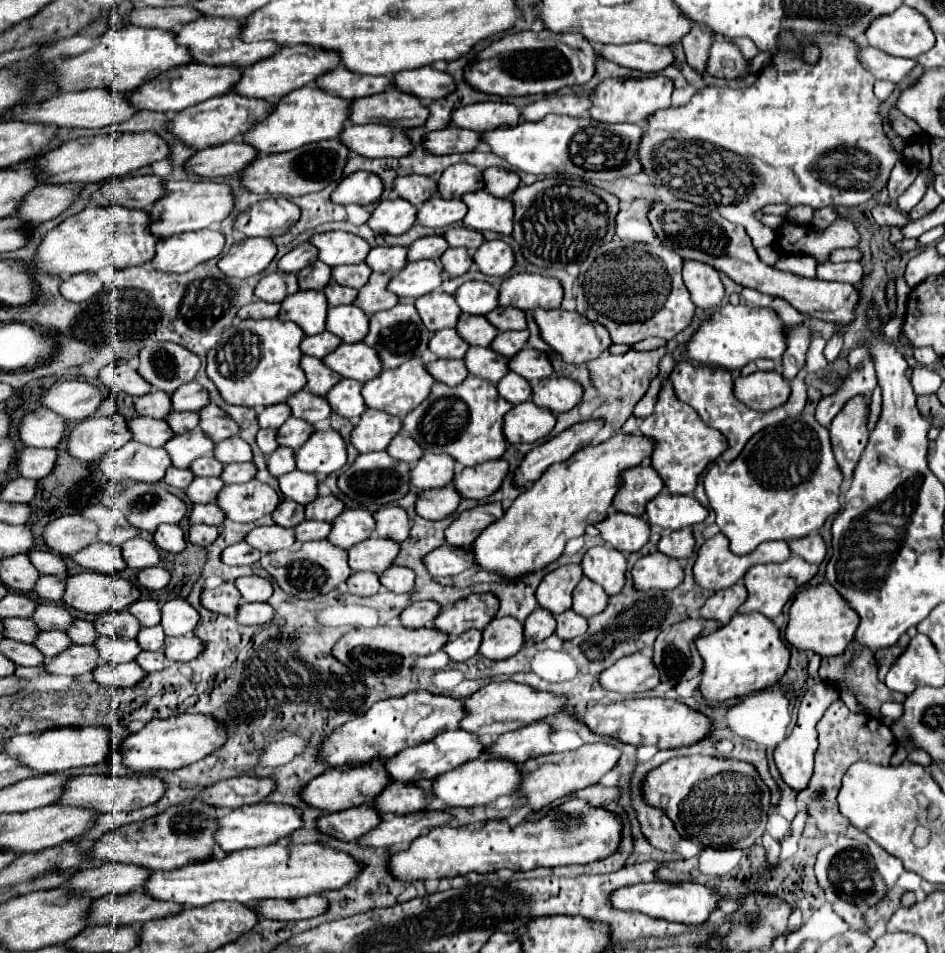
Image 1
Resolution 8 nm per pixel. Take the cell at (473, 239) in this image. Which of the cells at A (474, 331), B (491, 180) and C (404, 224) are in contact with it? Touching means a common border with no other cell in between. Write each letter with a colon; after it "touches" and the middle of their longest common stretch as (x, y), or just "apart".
A: apart
B: apart
C: apart

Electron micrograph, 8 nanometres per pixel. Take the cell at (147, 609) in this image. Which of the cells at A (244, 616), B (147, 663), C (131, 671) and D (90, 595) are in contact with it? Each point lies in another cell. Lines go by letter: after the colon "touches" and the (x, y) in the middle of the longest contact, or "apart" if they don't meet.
A: apart
B: apart
C: apart
D: touches (134, 602)

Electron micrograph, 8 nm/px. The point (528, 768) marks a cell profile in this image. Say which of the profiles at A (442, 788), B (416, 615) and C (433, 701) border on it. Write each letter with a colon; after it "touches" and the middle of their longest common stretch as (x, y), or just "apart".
A: touches (522, 778)
B: apart
C: apart

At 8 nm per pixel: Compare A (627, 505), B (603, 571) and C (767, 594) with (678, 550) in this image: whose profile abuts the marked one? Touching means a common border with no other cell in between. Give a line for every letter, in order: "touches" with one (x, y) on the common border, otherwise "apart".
A: apart
B: apart
C: apart

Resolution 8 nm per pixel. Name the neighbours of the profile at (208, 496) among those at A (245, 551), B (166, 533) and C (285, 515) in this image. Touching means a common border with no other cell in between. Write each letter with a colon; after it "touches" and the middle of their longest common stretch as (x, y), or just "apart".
A: apart
B: apart
C: apart

